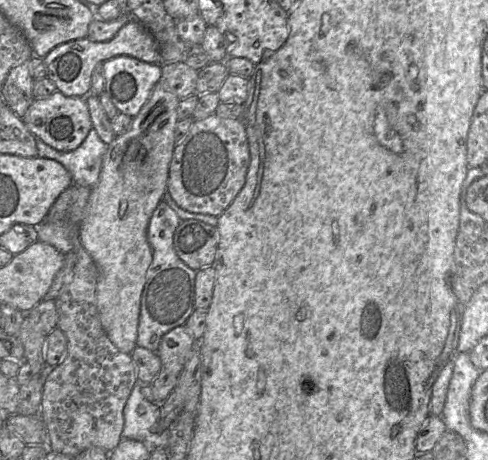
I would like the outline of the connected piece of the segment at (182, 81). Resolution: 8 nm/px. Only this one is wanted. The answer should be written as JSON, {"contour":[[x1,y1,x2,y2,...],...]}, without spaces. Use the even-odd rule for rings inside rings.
{"contour":[[185,63,162,64,160,84,183,99,196,94,197,72]]}

